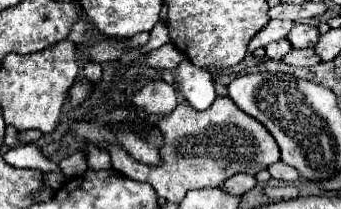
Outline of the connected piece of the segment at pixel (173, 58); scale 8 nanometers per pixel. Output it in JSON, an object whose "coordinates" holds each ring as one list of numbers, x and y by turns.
{"coordinates":[[171,43,155,49,153,53,147,55,147,65,155,67,155,69,175,69,179,63,183,63,183,59,187,59,185,53,181,53,179,49,175,49]]}

